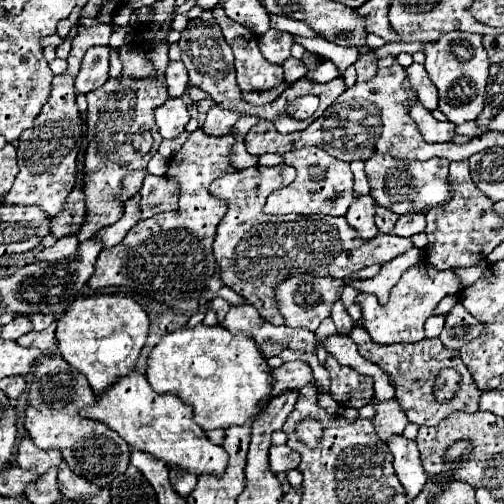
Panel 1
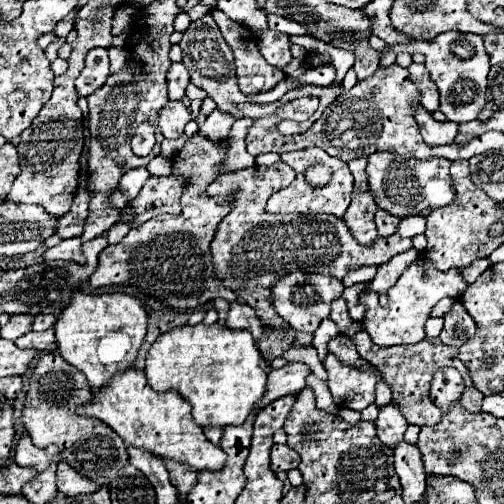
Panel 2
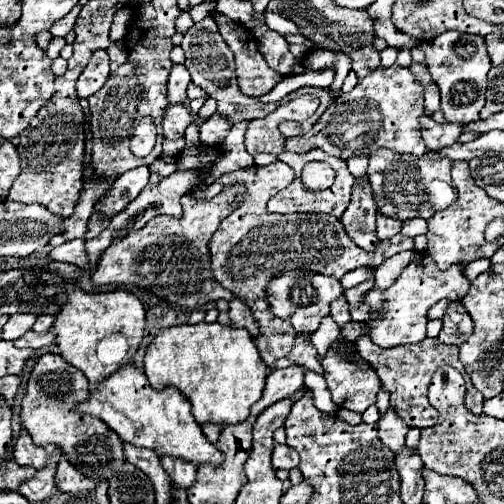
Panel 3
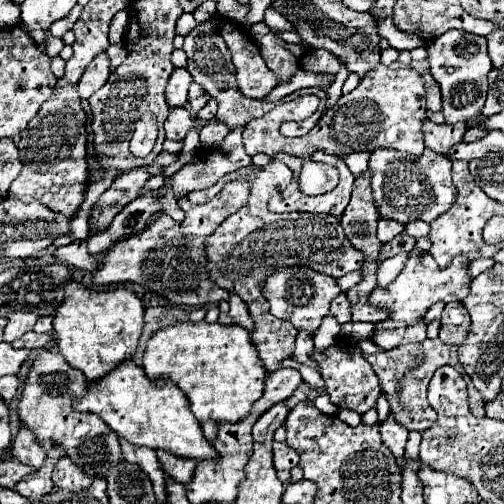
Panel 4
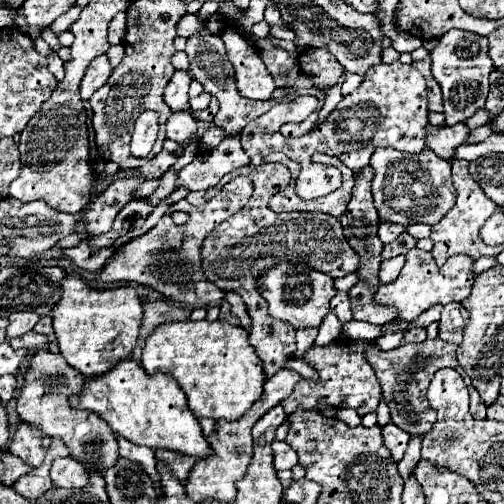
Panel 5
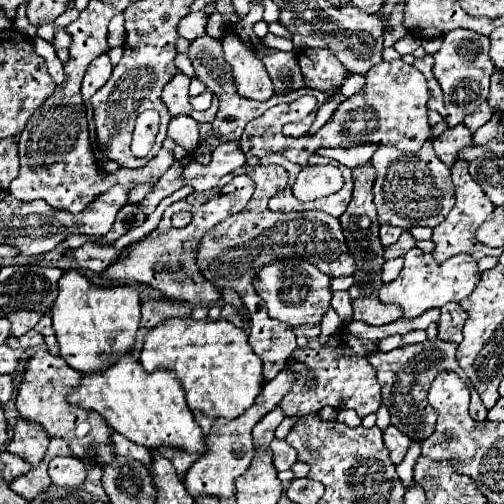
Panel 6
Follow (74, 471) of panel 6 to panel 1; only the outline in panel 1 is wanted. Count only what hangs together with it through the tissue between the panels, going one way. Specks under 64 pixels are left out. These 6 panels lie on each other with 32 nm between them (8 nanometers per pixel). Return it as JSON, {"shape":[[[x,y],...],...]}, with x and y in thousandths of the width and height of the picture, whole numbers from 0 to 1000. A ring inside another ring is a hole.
{"shape":[[[119,917],[119,925],[115,925],[115,968],[119,968],[123,984],[131,984],[131,988],[159,988],[171,980],[198,976],[198,968],[190,960],[147,940],[131,917]]]}

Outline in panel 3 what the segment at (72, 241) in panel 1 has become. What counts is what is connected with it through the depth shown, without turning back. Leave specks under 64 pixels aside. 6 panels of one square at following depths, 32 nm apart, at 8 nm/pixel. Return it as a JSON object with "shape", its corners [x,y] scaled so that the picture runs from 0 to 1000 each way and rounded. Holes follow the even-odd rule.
{"shape":[[[139,476],[123,488],[111,488],[103,500],[99,500],[99,516],[115,516],[115,520],[135,520],[135,524],[147,524],[155,532],[179,532],[175,524],[175,508],[171,508],[171,496],[167,496],[167,476]]]}

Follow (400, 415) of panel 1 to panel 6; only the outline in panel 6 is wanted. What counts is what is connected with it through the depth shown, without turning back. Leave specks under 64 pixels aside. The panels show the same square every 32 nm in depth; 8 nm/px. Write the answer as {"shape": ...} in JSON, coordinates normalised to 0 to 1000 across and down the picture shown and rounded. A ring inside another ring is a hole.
{"shape":[[[774,845],[774,849],[762,857],[762,881],[766,881],[770,893],[774,893],[774,913],[778,913],[782,925],[790,925],[790,921],[802,913],[802,901],[806,901],[810,889],[813,889],[810,865],[802,865],[786,845]]]}

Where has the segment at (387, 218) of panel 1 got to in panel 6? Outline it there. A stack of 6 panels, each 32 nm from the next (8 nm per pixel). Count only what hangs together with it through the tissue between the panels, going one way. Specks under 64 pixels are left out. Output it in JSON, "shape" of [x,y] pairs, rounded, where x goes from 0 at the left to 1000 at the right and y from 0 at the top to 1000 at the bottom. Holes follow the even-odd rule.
{"shape":[[[762,444],[762,448],[754,452],[754,476],[758,476],[758,488],[766,492],[766,488],[782,484],[782,480],[794,472],[798,460],[802,460],[798,452],[778,452],[774,444]]]}

